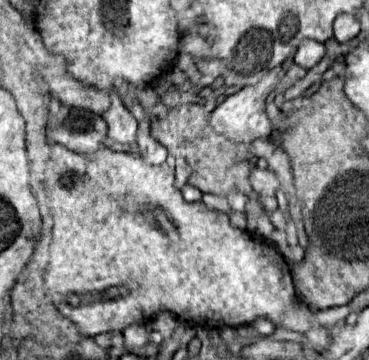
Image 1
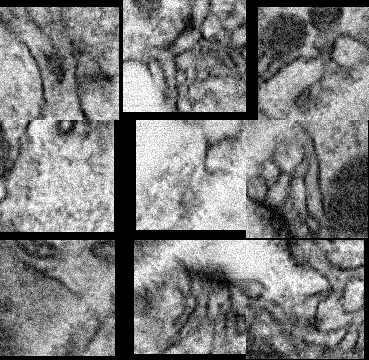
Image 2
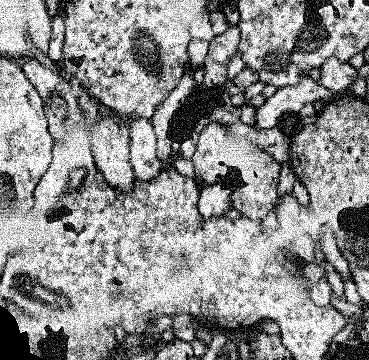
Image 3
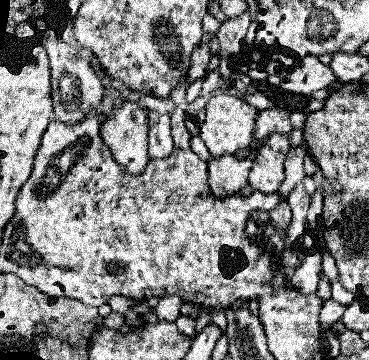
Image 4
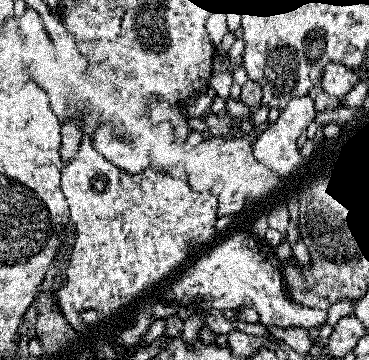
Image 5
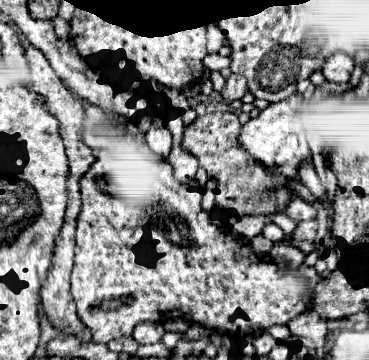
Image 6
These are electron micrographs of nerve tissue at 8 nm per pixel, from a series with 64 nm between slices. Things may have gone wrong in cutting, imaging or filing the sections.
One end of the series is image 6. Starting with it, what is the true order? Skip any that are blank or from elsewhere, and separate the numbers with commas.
6, 1, 5, 2, 3, 4

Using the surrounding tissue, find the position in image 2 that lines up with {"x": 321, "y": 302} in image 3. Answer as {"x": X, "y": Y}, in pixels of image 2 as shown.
{"x": 299, "y": 261}

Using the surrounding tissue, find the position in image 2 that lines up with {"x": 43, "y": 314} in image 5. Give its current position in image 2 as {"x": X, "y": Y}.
{"x": 2, "y": 247}

